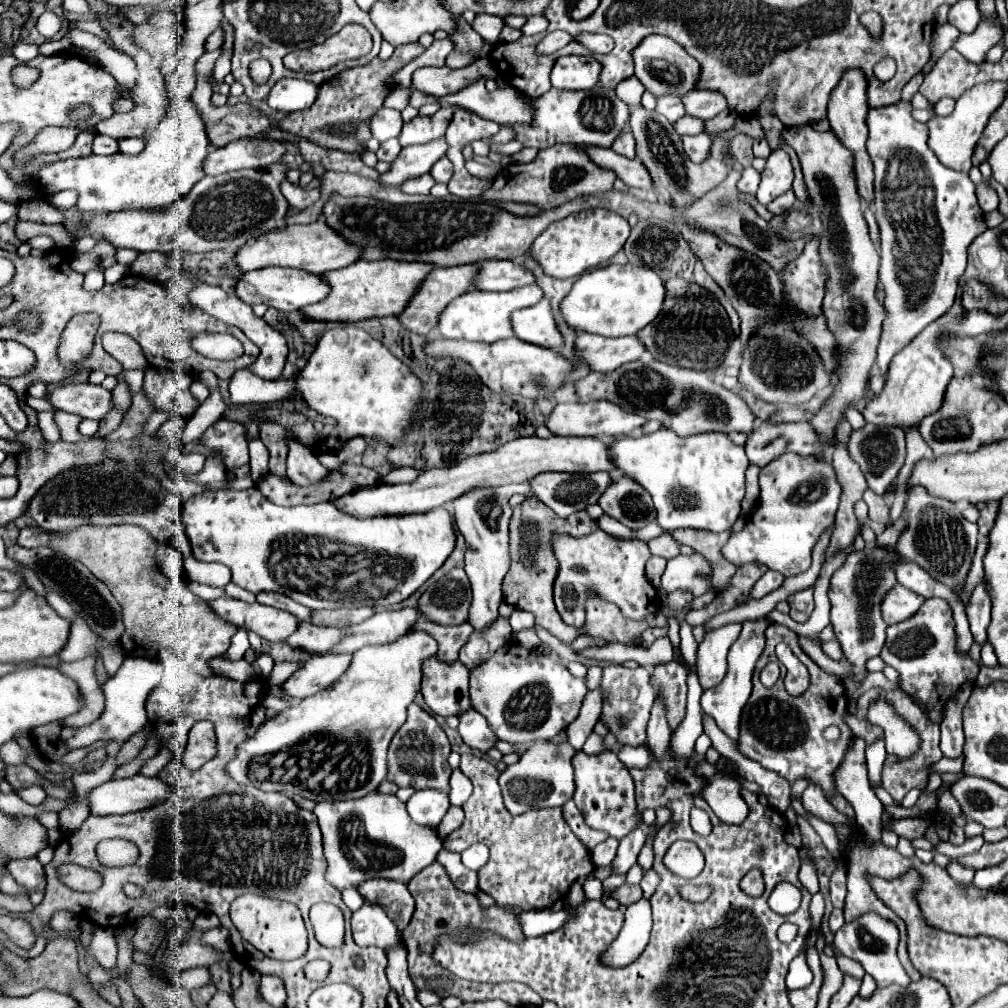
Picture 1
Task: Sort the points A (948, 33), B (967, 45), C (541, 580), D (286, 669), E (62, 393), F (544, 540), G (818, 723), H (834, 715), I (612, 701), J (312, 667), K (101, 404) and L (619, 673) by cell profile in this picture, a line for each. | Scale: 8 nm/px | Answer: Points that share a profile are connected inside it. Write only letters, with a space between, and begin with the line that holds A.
A
B
C F
D
E K
G H
I L
J

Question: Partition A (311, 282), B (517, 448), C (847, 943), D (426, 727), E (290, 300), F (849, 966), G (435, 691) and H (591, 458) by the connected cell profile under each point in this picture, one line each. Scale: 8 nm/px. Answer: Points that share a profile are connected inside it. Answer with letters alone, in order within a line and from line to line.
A E
B H
C
D
F
G

